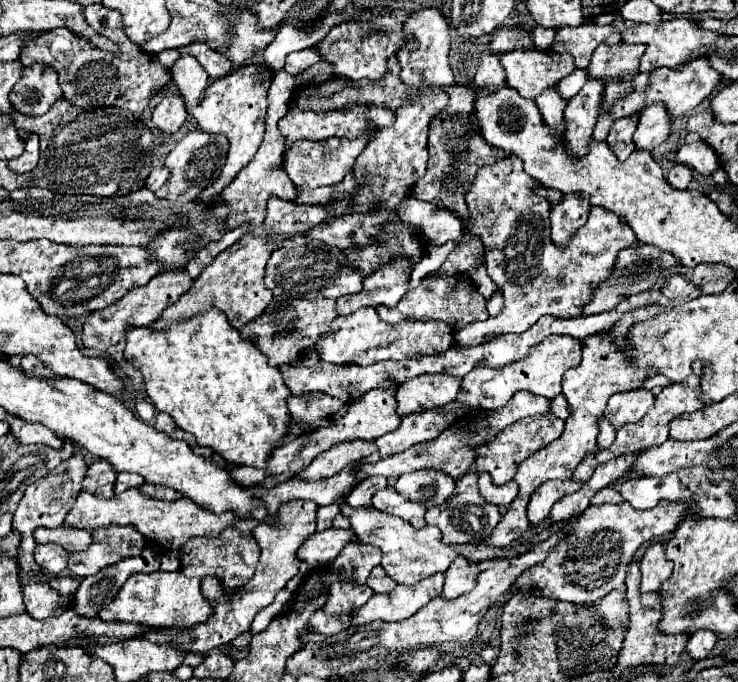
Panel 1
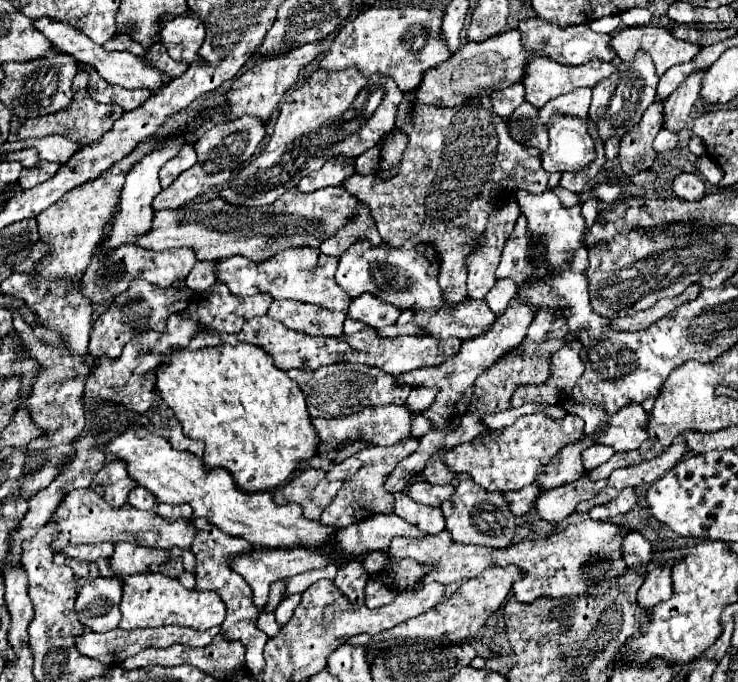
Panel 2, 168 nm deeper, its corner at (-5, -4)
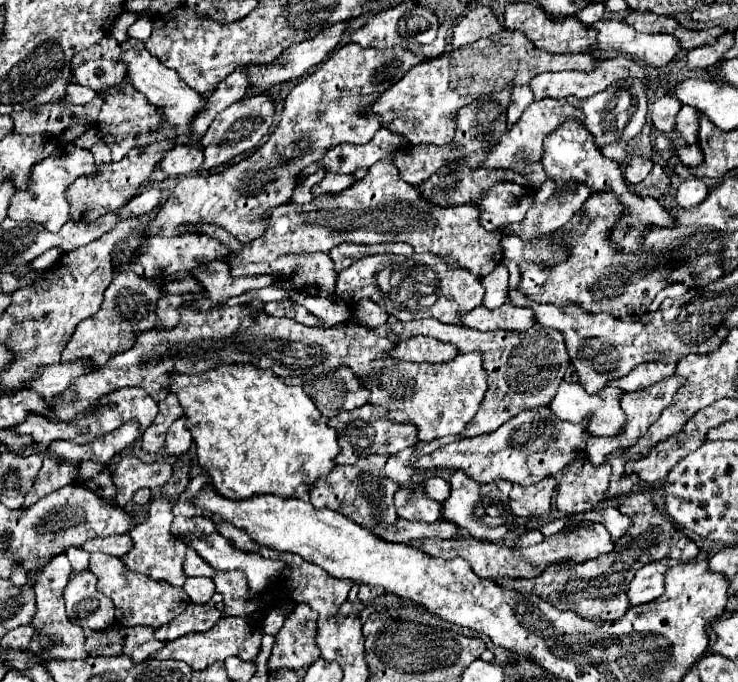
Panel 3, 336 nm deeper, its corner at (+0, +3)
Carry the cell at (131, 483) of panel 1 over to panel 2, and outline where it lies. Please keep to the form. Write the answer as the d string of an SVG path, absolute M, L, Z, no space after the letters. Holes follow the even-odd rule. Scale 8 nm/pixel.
M135 486L129 492L129 504L135 506L135 508L139 508L139 510L151 510L155 506L155 496L151 492L147 492L145 488Z

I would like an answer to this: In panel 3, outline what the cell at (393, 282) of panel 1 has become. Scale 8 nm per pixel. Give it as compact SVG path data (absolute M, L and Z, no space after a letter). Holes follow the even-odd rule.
M362 299L356 307L354 307L354 317L360 325L366 325L366 327L378 327L378 325L384 325L386 319L388 319L388 313L378 307L376 303L372 303L370 299Z

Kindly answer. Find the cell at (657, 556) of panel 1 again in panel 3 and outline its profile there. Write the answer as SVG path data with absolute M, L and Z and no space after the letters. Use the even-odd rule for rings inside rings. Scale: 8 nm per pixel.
M652 561L648 565L644 565L642 569L638 569L638 573L634 575L634 579L628 585L628 601L630 605L644 605L654 601L656 597L662 595L664 591L664 573L666 573L666 565L660 561Z

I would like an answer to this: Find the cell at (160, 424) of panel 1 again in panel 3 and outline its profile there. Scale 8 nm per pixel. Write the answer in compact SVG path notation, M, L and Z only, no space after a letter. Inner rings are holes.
M180 417L176 419L170 429L168 429L168 435L166 435L166 447L164 451L168 455L184 455L192 445L192 435L186 427L186 417Z

